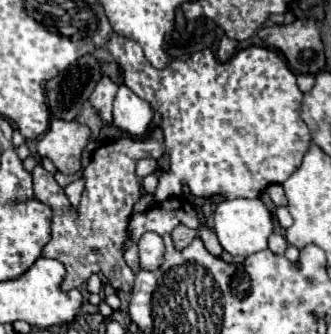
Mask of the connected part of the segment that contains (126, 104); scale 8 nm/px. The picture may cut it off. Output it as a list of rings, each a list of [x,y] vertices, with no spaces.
[[[122,84],[114,98],[114,124],[132,136],[144,136],[150,128],[150,120],[150,104],[132,94],[132,90]]]

